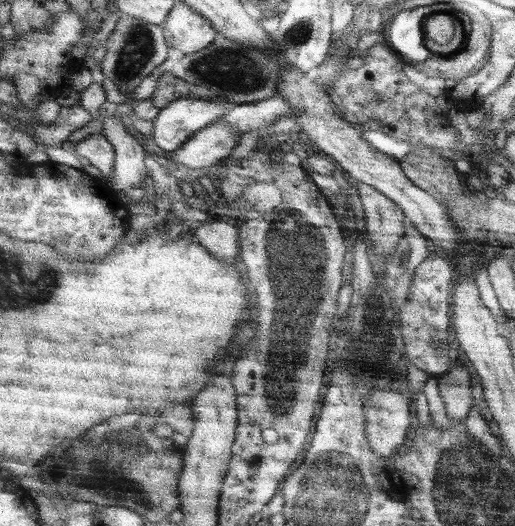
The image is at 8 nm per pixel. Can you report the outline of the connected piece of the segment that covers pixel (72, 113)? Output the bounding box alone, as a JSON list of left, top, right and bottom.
[34,103,93,148]

